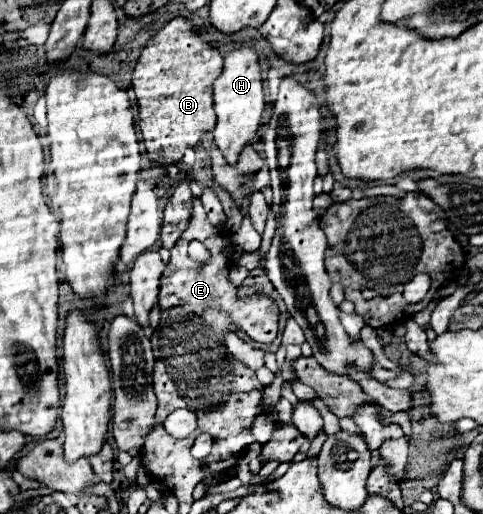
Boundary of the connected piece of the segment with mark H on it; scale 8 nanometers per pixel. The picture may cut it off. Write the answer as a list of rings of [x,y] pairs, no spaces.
[[[240,45],[238,49],[226,55],[224,71],[214,81],[214,109],[218,115],[218,123],[212,131],[212,137],[228,163],[236,163],[240,149],[246,143],[252,143],[262,119],[264,105],[266,101],[264,101],[264,85],[262,85],[258,53],[252,45]]]

